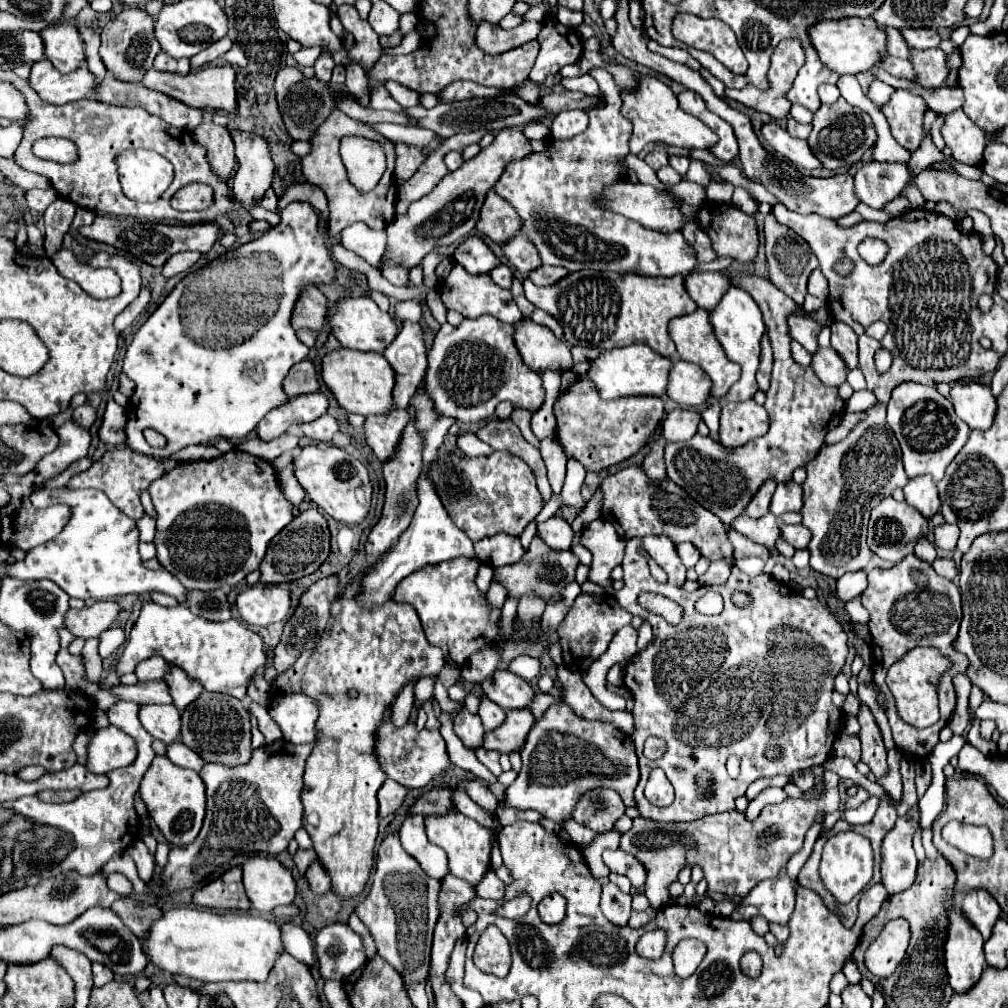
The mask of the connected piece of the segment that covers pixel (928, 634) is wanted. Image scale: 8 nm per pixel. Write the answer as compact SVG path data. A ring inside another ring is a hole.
M915 555L903 557L903 561L899 561L897 565L889 569L875 567L867 573L867 579L869 579L869 587L861 595L861 603L871 613L869 631L873 637L873 667L871 667L873 683L885 695L885 713L889 717L889 725L891 725L897 749L913 761L923 761L931 753L931 749L939 743L939 733L947 725L951 713L955 711L955 689L951 683L951 675L963 673L967 669L967 659L953 649L953 641L957 637L959 623L961 623L959 587L953 581L937 575L931 563ZM915 647L939 649L939 653L951 661L949 669L943 673L937 685L941 719L927 729L911 729L911 725L899 719L899 715L895 713L893 695L889 693L889 688L885 683L887 669Z

